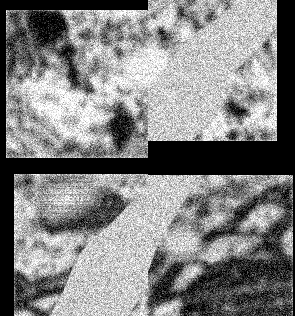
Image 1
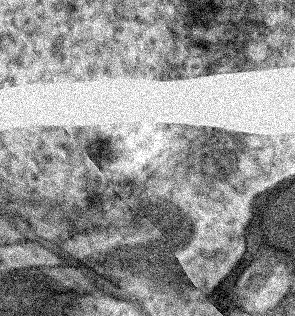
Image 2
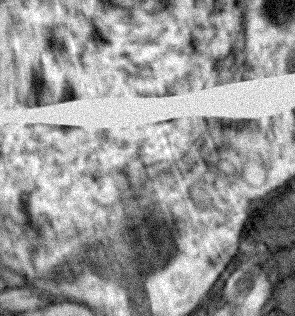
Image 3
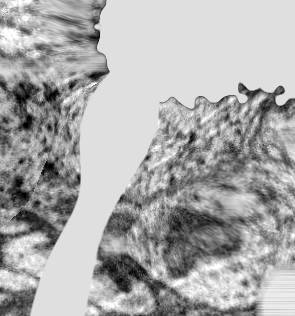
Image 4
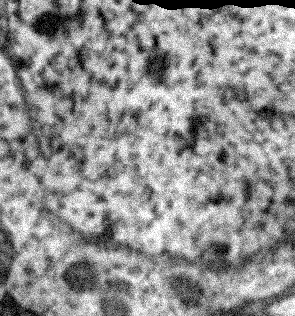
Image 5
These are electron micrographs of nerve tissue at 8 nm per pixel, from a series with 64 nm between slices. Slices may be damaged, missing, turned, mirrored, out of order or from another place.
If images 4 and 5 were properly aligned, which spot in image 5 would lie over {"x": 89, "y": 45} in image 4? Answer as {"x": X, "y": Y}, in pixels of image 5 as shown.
{"x": 170, "y": 74}

